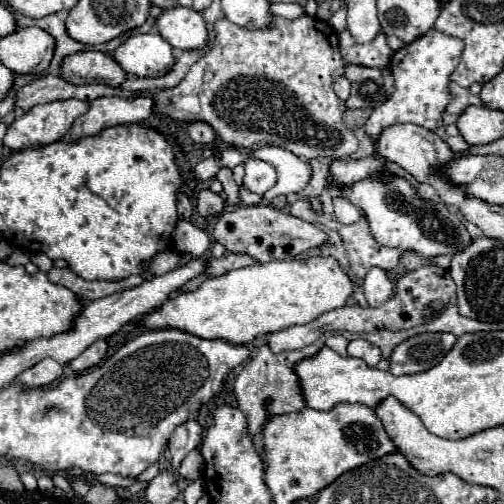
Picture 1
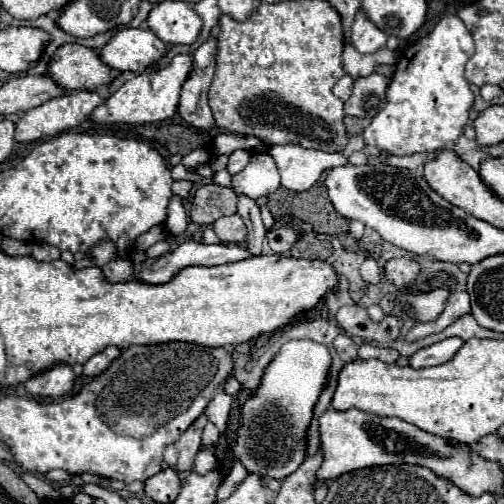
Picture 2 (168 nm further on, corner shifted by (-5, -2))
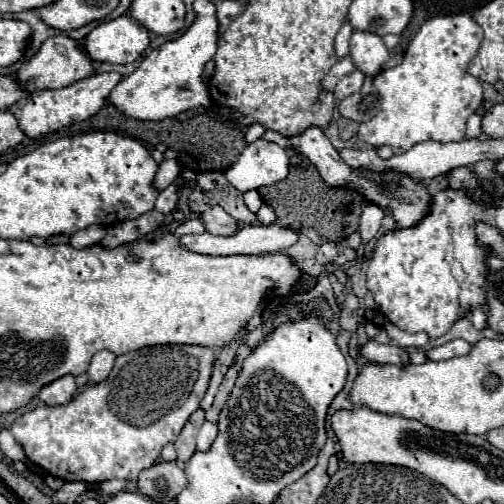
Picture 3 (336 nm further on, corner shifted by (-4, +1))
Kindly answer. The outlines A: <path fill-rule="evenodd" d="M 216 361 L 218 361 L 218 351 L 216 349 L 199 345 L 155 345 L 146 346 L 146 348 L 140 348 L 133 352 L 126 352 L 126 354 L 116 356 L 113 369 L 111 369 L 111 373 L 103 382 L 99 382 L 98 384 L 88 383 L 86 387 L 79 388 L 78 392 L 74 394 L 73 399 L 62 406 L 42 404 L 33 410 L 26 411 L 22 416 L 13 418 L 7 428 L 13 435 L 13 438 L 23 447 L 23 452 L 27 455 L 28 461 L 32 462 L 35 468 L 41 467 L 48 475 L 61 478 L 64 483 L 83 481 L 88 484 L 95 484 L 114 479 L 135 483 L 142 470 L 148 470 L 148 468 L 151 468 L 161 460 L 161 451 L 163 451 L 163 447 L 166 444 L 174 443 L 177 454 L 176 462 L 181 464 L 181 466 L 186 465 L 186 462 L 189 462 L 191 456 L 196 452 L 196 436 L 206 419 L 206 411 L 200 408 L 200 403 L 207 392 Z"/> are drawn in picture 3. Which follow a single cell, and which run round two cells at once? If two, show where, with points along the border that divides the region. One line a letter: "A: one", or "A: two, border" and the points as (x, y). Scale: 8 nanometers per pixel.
A: two, border (199, 408), (182, 426), (174, 442)

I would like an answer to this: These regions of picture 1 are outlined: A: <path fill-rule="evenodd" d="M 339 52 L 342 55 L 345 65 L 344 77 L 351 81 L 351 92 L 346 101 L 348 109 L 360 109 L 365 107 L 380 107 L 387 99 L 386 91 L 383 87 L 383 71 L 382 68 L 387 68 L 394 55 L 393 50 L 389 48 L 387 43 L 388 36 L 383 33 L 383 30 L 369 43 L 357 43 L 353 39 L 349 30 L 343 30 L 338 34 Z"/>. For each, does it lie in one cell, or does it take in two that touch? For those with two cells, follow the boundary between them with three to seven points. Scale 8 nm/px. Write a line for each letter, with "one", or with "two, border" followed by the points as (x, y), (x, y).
A: two, border (346, 64), (364, 64), (381, 68)

